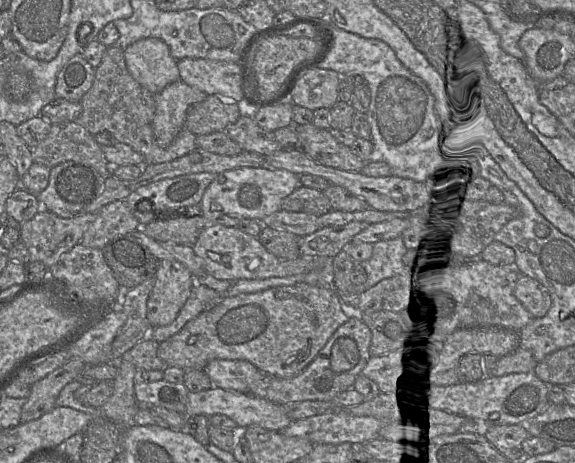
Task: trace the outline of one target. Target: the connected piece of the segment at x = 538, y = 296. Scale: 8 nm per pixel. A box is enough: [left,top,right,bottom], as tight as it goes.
[514,274,551,318]

